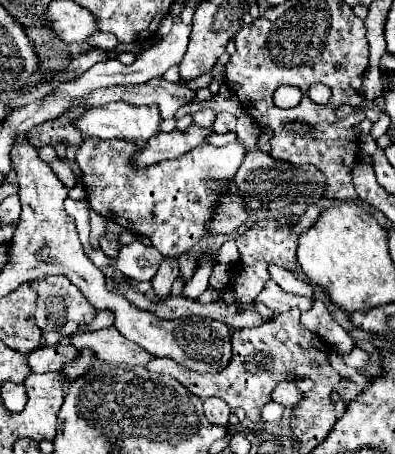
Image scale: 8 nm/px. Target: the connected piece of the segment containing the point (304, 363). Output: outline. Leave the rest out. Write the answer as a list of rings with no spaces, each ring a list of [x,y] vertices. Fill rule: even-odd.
[[[295,308],[271,318],[267,324],[259,328],[233,330],[231,340],[233,340],[231,362],[227,370],[221,370],[219,374],[201,376],[201,374],[195,374],[193,370],[183,370],[179,364],[175,364],[169,358],[151,358],[145,364],[145,368],[157,374],[173,376],[189,392],[197,394],[199,398],[209,398],[209,396],[223,398],[231,410],[243,408],[251,422],[261,422],[261,410],[273,400],[273,390],[277,388],[279,382],[307,378],[311,376],[313,362],[323,366],[323,364],[329,364],[329,356],[331,356],[331,348],[325,342],[319,342],[317,346],[309,346],[305,342],[297,344],[297,310]]]

